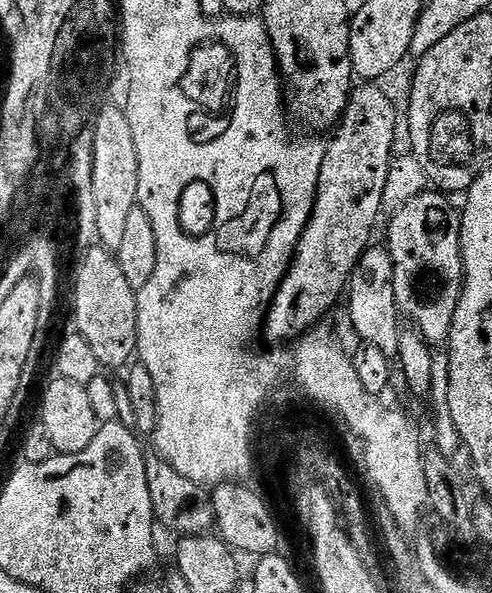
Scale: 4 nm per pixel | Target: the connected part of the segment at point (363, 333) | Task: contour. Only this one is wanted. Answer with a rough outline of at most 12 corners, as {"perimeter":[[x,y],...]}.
{"perimeter":[[369,247],[347,293],[351,331],[398,357],[402,313],[387,247]]}

